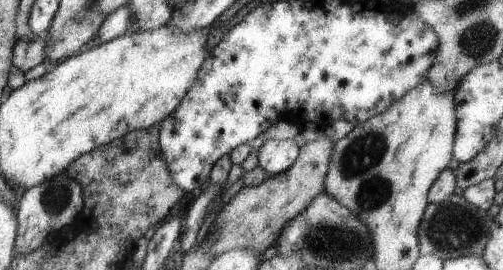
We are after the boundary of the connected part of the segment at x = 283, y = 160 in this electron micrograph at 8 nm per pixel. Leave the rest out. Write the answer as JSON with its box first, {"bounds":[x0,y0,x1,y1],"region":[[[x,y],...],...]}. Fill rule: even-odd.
{"bounds":[259,139,299,177],"region":[[[294,139],[276,140],[265,142],[259,150],[260,168],[265,170],[268,177],[285,173],[294,163],[298,161],[299,146]]]}

